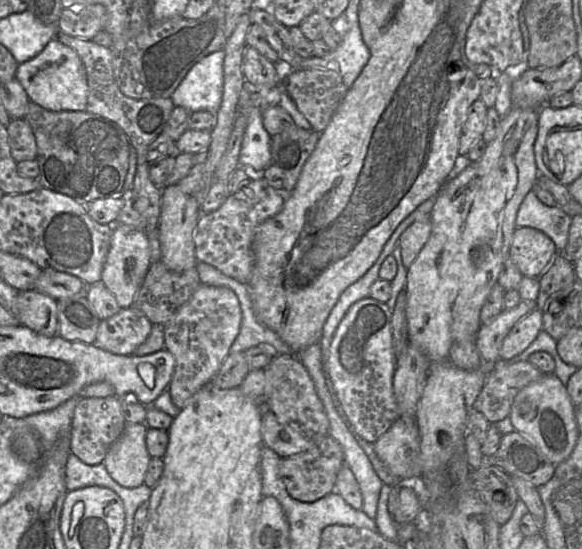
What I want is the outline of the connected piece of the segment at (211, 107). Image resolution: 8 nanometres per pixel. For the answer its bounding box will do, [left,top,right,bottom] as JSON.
[170,57,224,114]

